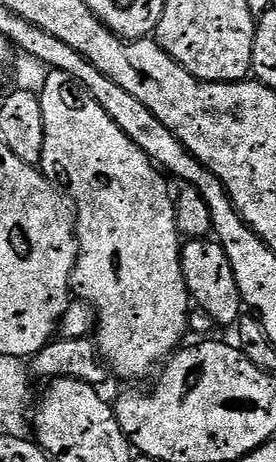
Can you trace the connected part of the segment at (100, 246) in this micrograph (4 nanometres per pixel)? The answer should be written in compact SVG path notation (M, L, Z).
M60 70L50 71L45 88L38 94L38 97L44 116L44 152L41 169L50 182L62 184L65 187L70 201L75 207L75 239L79 242L79 255L71 273L71 288L74 297L88 302L95 310L97 335L99 334L97 350L102 361L107 363L110 373L114 377L116 374L119 378L147 378L151 373L153 373L152 375L156 373L160 363L180 349L181 343L184 341L184 339L182 340L183 333L188 333L189 315L193 310L193 299L191 293L187 291L187 281L183 275L183 251L181 235L175 223L173 190L167 187L168 179L165 177L164 171L151 162L149 156L145 156L145 152L141 152L141 148L137 148L137 144L133 144L133 140L129 140L129 136L125 136L125 132L121 132L121 128L117 128L117 124L113 124L113 120L109 120L105 108L101 108L101 104L97 104L97 100L93 100L91 93L80 82L73 81Z

